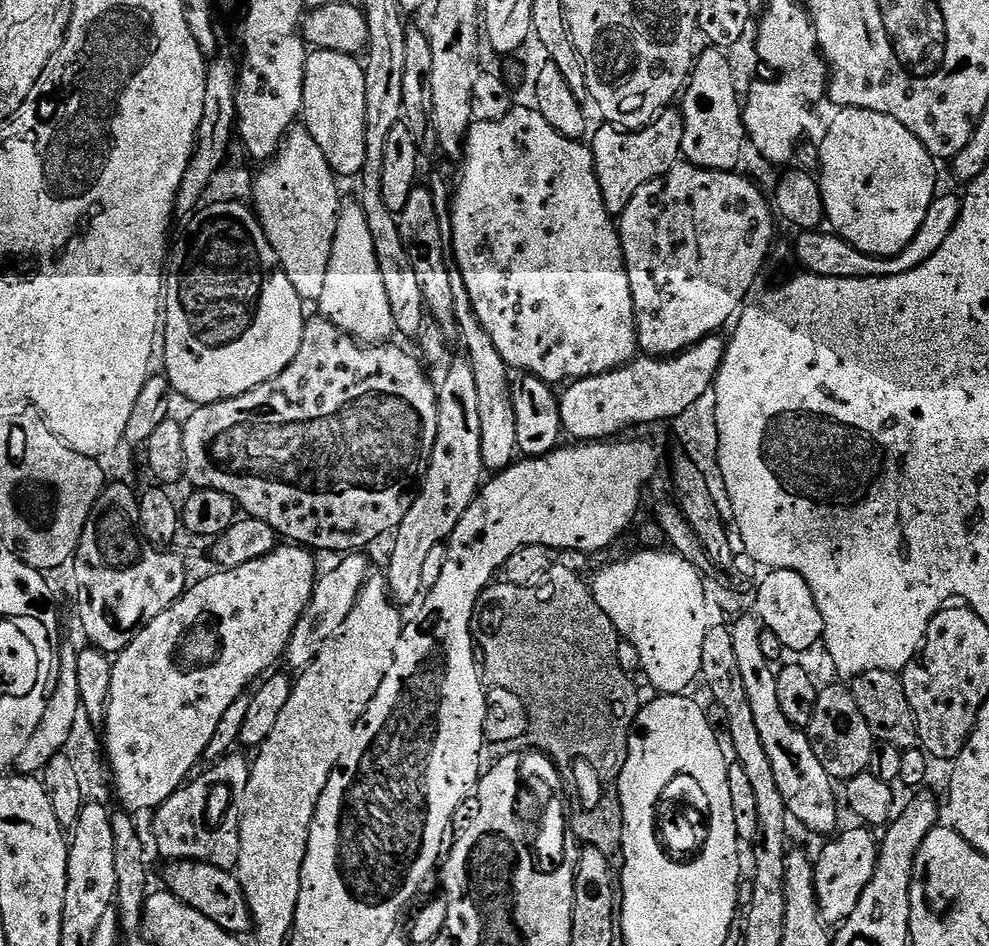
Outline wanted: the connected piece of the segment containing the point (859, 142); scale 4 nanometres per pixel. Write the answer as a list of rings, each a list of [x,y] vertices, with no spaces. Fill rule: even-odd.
[[[842,108],[835,114],[837,116],[829,122],[820,144],[821,168],[818,171],[827,223],[832,223],[830,228],[835,235],[868,256],[898,254],[910,238],[918,234],[918,226],[922,226],[926,210],[930,210],[937,195],[934,158],[902,122],[894,122],[894,118],[886,114],[861,108]]]

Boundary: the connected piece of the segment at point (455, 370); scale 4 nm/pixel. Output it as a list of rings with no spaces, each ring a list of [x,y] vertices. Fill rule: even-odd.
[[[467,358],[454,361],[449,366],[444,381],[438,384],[434,417],[436,441],[433,444],[431,441],[430,455],[427,457],[418,491],[406,518],[402,518],[399,528],[395,529],[396,541],[393,542],[392,553],[388,556],[388,591],[397,605],[405,606],[404,604],[410,603],[412,599],[415,601],[421,595],[420,579],[424,576],[424,563],[428,560],[428,552],[435,550],[439,540],[440,543],[447,541],[452,535],[456,522],[472,505],[481,487],[482,465],[476,393],[470,362]]]

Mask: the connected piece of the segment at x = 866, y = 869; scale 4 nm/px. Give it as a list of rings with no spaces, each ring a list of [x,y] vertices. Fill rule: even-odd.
[[[857,827],[848,828],[844,833],[841,831],[839,835],[832,838],[837,840],[829,839],[827,841],[829,844],[821,850],[820,857],[815,857],[814,860],[812,881],[816,884],[816,907],[821,917],[832,926],[839,925],[851,912],[876,869],[877,837],[872,837],[867,827]]]

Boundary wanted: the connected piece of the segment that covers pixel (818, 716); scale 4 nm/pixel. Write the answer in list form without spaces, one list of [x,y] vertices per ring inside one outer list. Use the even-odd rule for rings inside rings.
[[[840,684],[829,688],[821,687],[816,694],[814,714],[807,726],[808,741],[814,750],[814,758],[822,762],[822,770],[832,777],[833,781],[843,782],[868,772],[868,763],[872,757],[874,741],[862,710],[854,702],[851,691]]]

